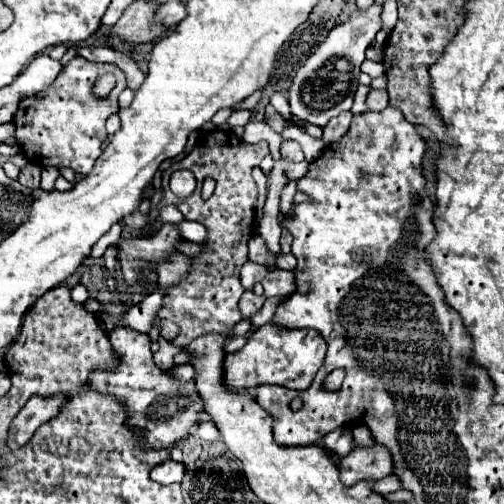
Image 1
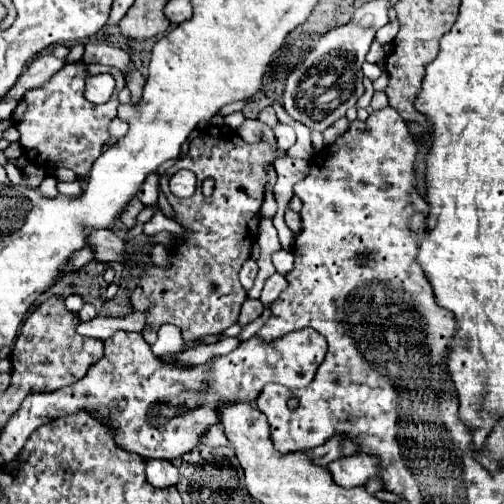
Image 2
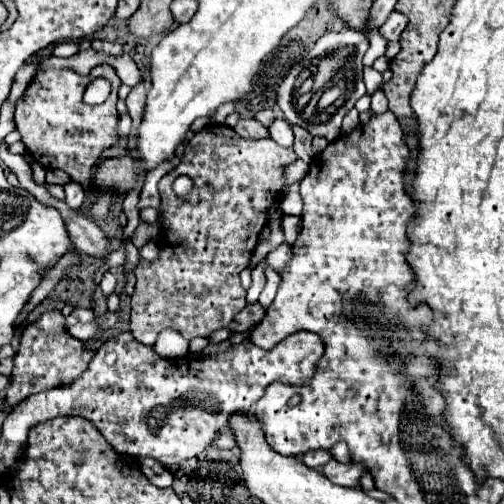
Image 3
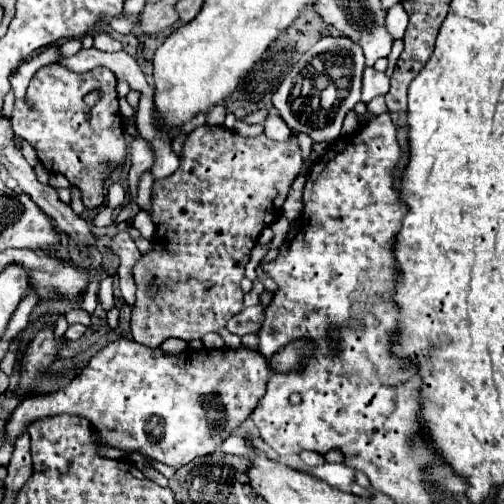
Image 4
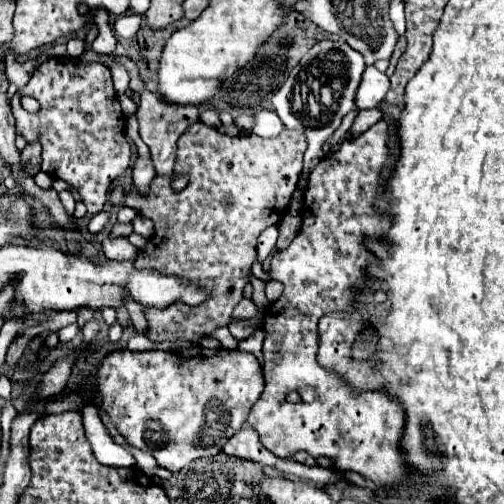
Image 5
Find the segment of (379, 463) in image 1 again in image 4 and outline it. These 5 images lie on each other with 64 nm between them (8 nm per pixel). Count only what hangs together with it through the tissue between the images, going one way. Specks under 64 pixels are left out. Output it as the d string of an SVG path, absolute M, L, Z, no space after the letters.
M326 462L326 464L318 466L318 470L320 468L322 468L322 474L316 474L316 476L320 480L328 482L334 488L350 488L354 484L356 470L346 466L346 464L330 464L330 462Z

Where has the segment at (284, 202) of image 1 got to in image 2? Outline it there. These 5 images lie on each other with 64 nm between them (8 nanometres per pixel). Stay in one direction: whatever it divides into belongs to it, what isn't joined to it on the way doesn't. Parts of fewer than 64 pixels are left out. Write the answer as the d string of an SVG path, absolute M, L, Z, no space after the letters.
M287 208L285 210L284 220L286 225L290 228L295 237L301 229L301 218L299 213L296 213L290 208Z

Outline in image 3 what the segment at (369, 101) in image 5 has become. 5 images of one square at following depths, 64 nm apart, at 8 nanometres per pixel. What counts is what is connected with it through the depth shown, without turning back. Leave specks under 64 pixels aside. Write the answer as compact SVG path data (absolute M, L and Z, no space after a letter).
M366 66L364 68L364 84L368 88L368 94L376 92L380 88L380 84L382 84L382 74L378 70L374 70L372 66Z

